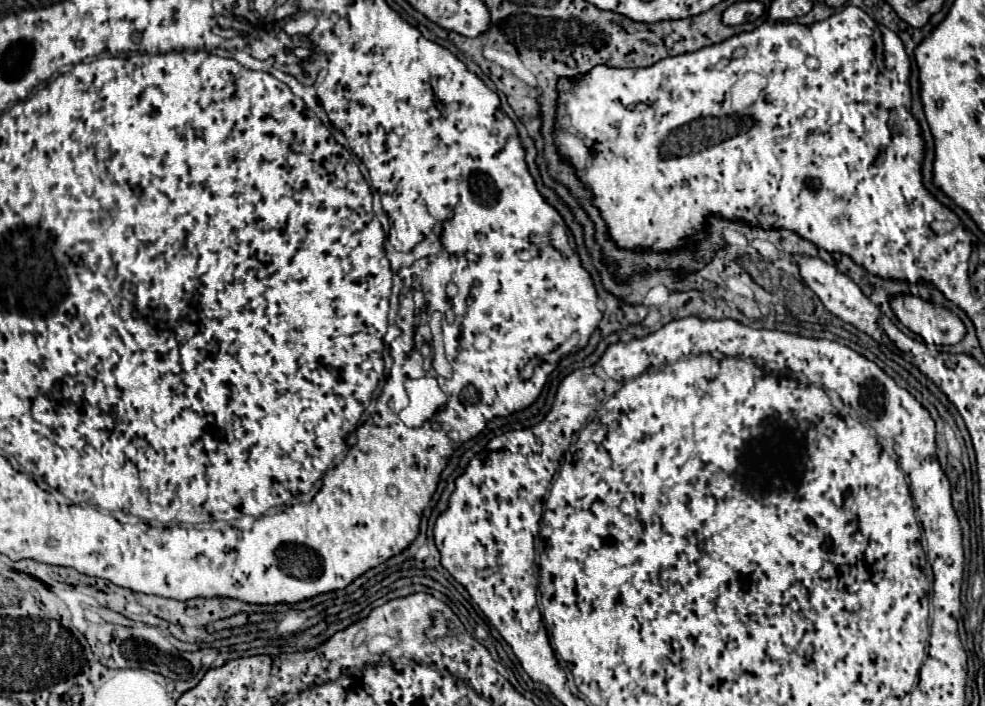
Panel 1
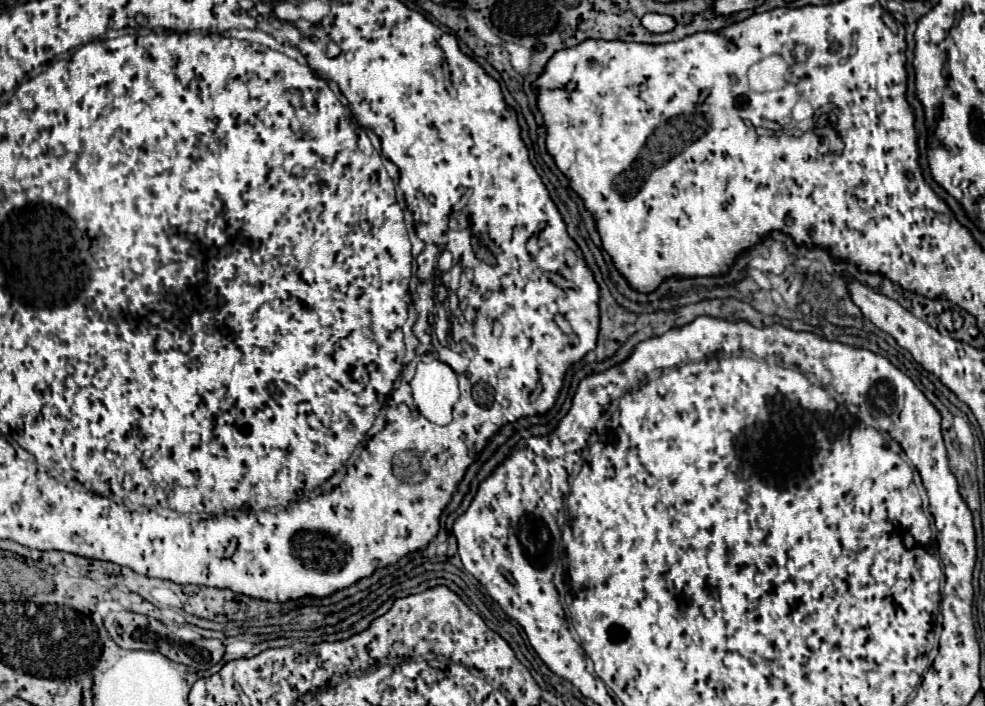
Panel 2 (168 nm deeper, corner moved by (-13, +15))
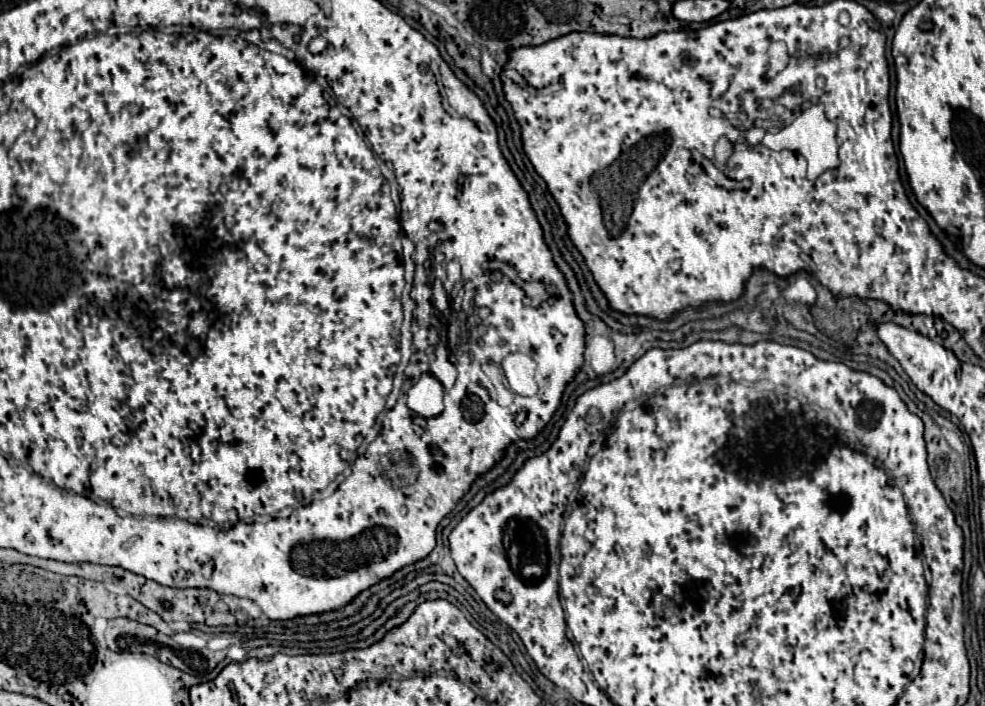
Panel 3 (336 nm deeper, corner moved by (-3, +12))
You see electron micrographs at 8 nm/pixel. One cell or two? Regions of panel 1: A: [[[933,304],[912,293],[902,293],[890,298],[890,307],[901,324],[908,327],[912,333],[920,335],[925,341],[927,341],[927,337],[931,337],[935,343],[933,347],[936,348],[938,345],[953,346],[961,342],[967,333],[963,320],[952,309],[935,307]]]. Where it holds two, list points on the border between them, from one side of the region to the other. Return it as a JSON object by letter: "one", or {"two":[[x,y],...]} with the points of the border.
{"A":"one"}

